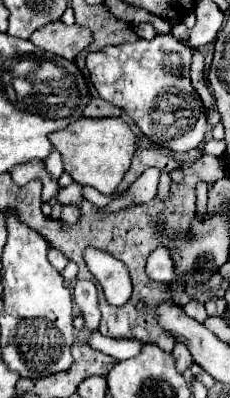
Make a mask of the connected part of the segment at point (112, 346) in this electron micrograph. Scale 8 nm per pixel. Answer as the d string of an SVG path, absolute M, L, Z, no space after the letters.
M95 330L95 334L89 336L89 346L93 350L113 356L115 360L125 360L125 358L137 356L145 344L131 338L109 338L109 336L103 336L99 330Z

